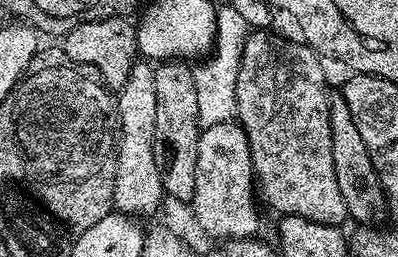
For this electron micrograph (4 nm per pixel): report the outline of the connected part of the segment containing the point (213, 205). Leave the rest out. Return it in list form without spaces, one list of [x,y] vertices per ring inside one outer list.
[[[238,122],[218,123],[200,130],[195,188],[189,206],[195,210],[195,219],[205,234],[212,235],[215,239],[223,239],[222,241],[258,236],[260,232],[259,211],[255,208],[256,183],[249,141]]]

